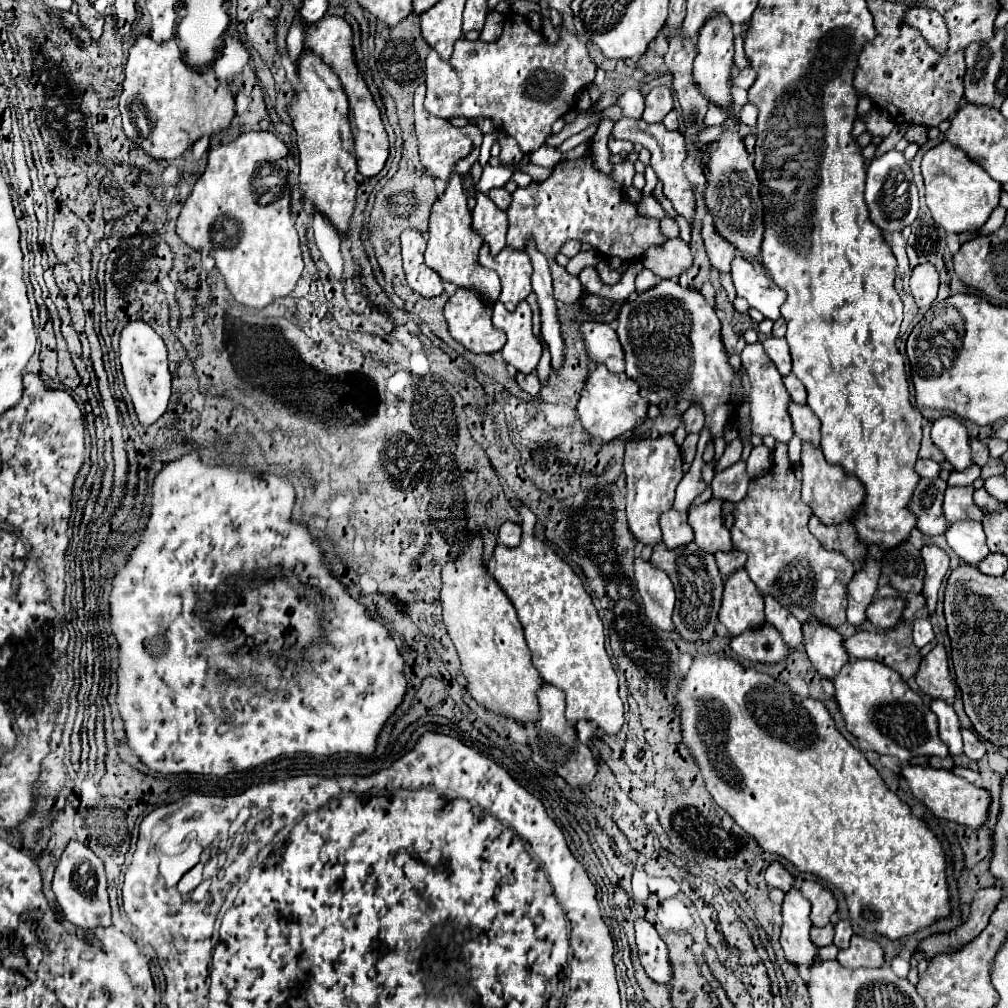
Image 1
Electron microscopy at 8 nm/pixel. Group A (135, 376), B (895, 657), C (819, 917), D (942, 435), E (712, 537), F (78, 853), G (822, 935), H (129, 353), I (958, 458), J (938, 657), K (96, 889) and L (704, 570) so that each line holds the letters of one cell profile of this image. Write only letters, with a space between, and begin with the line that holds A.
A H
B
C
D I
E
F K
G
J
L

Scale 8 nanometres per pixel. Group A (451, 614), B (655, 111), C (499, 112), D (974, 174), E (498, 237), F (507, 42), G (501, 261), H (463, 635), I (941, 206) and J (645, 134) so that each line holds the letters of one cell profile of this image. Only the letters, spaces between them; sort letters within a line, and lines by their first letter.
A H
B
C F
D I
E
G
J

